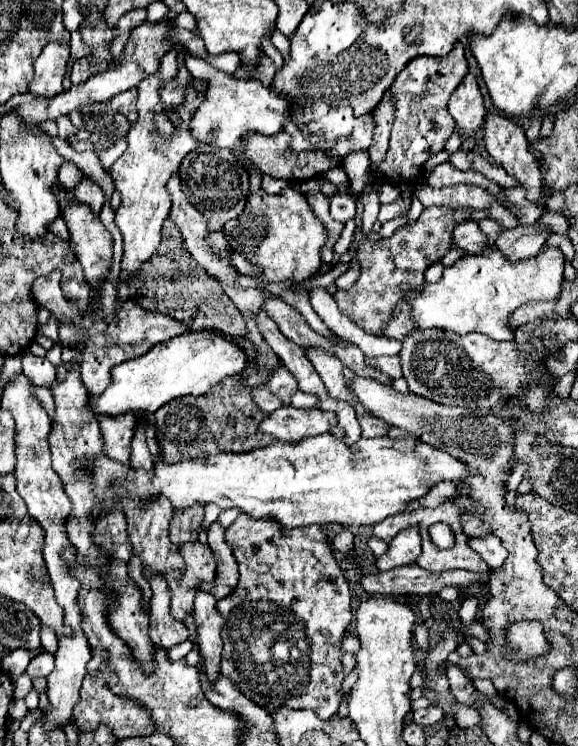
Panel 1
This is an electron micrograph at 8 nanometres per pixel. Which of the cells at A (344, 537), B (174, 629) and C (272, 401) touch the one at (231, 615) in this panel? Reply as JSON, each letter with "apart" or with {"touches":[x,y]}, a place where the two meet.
{"A":{"touches":[331,545]},"B":"apart","C":"apart"}

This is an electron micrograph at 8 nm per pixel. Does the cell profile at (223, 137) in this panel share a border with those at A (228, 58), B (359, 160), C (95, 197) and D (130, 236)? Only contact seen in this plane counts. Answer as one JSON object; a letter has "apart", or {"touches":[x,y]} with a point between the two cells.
{"A":{"touches":[218,69]},"B":"apart","C":"apart","D":{"touches":[190,117]}}

